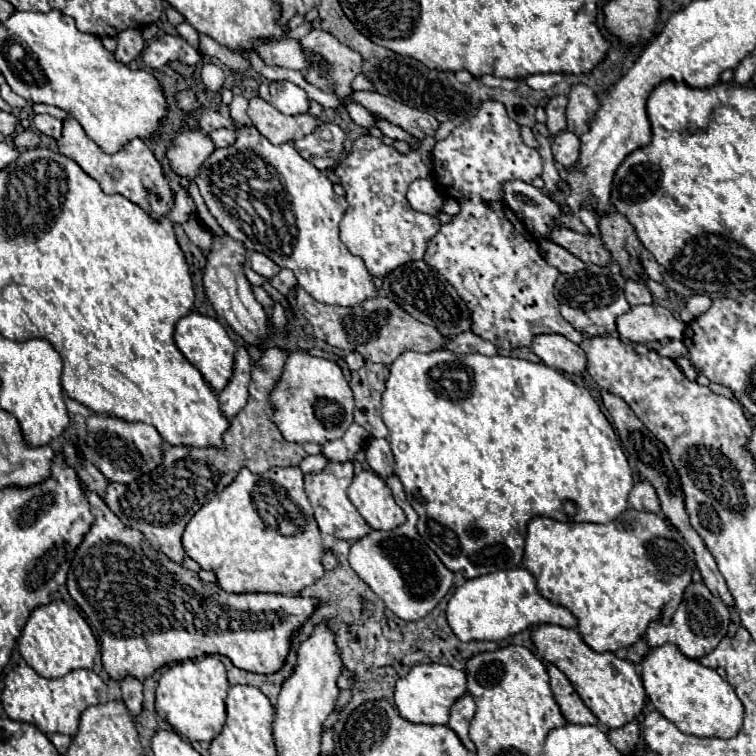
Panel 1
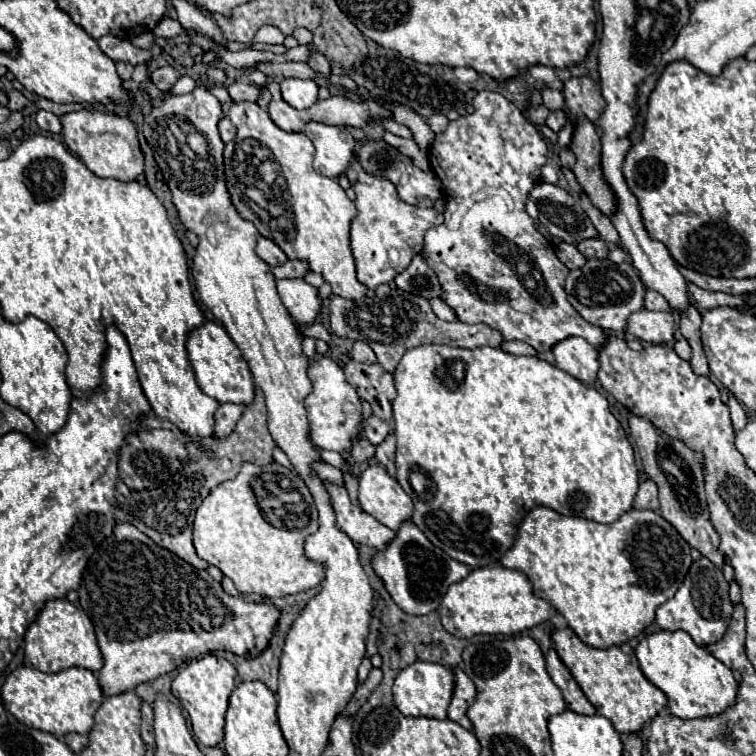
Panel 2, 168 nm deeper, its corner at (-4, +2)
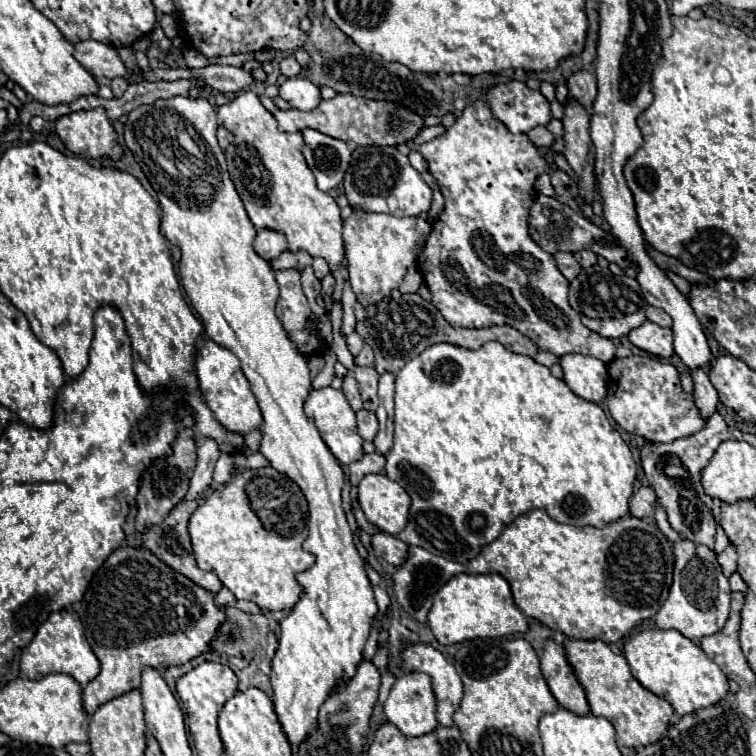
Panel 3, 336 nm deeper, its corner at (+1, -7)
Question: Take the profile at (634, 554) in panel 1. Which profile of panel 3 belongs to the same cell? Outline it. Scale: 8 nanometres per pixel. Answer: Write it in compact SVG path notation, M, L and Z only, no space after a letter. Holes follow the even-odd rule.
M532 509L514 519L496 541L484 545L478 557L468 561L470 575L502 575L512 589L516 607L524 615L538 619L552 631L562 631L570 639L602 639L606 643L616 643L640 621L658 613L670 591L672 567L672 547L654 523L636 517L622 517L602 529L574 527L550 519L542 509Z

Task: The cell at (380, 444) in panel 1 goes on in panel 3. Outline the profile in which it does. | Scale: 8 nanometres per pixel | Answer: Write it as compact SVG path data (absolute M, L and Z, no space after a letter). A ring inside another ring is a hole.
M360 409L356 411L356 417L358 417L358 433L360 437L364 437L366 441L372 441L378 433L378 419L372 411L366 411L366 409Z

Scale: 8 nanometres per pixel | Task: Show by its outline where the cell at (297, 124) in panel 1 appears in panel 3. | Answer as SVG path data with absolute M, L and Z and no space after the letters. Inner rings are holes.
M336 95L328 101L322 101L312 111L276 111L274 113L280 131L302 131L306 127L316 129L324 135L330 135L334 139L354 143L354 145L412 145L414 137L426 127L424 117L410 111L408 107L402 107L398 103L386 103L376 99L362 99L354 95Z

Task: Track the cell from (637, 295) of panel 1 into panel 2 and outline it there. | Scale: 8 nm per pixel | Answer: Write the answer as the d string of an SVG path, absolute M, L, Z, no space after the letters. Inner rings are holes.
M647 288L647 294L645 294L645 308L647 310L667 310L667 312L671 310L669 302L659 292L655 292L651 288Z

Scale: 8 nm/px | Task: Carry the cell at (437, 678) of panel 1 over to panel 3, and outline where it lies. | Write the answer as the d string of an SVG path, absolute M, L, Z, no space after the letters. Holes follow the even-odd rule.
M424 673L400 675L390 691L390 697L384 703L384 715L386 715L386 721L398 727L406 737L418 737L434 731L438 721L436 721L436 699L432 693L430 677Z

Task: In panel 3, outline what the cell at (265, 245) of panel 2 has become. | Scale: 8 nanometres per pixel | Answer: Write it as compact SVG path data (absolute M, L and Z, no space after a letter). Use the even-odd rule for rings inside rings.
M258 231L256 239L254 239L254 251L266 259L266 261L272 261L276 259L282 251L286 251L286 237L280 233L280 231Z

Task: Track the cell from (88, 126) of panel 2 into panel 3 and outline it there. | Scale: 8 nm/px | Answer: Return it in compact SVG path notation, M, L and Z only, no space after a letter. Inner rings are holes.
M104 107L74 111L54 121L54 129L62 143L80 157L120 157L120 145L112 121Z

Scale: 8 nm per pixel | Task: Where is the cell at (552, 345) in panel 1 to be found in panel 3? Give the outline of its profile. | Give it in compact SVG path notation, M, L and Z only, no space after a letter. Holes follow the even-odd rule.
M570 353L560 359L560 365L564 369L566 385L578 397L590 403L600 403L606 397L608 367L602 361L594 357Z

